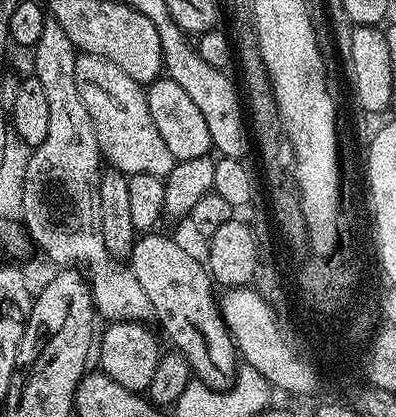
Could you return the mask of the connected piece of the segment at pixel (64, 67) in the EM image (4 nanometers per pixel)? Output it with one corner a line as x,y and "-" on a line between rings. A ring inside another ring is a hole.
47,17
44,29
40,31
40,40
32,48
34,54
33,77
44,84
44,92
48,92
48,136
44,144
33,147
33,154
25,173
23,212
20,219
29,241
34,242
55,262
55,267
77,267
84,271
89,281
94,309
110,322
149,323
154,318
152,300
144,288
140,288
140,280
130,271
129,265
110,255
104,246
104,236
100,236
100,180
104,169
103,154
98,149
96,132
93,131
92,120
85,111
84,101
76,86
76,62
78,54
72,40
68,40
68,32
60,28
54,18

